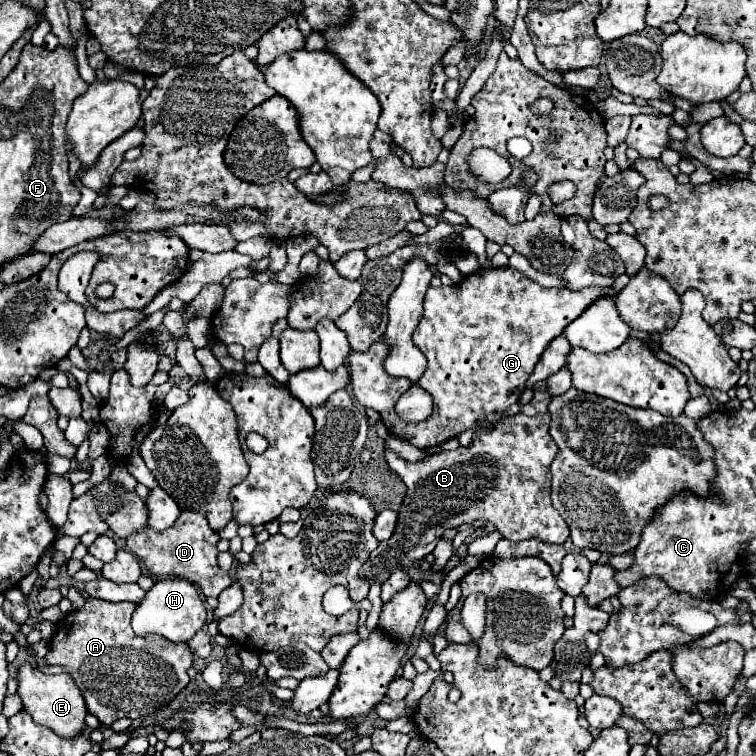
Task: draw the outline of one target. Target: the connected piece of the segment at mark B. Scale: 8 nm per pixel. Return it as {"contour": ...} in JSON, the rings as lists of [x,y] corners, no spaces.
{"contour":[[[540,381],[534,385],[534,397],[530,403],[522,407],[522,413],[504,417],[500,423],[478,431],[476,437],[468,447],[460,447],[456,451],[442,451],[432,457],[426,457],[424,461],[404,461],[402,457],[396,457],[392,451],[384,451],[386,461],[394,473],[402,477],[402,481],[408,487],[406,499],[402,503],[398,525],[394,535],[388,541],[382,541],[368,557],[368,561],[362,565],[360,575],[370,581],[386,581],[392,571],[398,567],[408,567],[414,561],[424,559],[428,553],[434,551],[438,539],[442,533],[450,527],[458,527],[462,523],[472,523],[478,519],[486,519],[502,533],[508,541],[524,541],[530,537],[538,537],[546,543],[564,543],[570,535],[570,529],[566,521],[556,513],[550,501],[550,463],[554,461],[558,447],[548,435],[550,415],[548,415],[548,403],[550,393],[546,381]]]}

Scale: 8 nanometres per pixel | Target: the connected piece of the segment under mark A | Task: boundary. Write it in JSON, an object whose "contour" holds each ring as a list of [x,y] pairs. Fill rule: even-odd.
{"contour":[[[86,599],[84,609],[68,613],[52,637],[46,665],[62,665],[82,691],[88,711],[110,727],[116,719],[142,719],[166,707],[190,681],[188,667],[192,651],[188,645],[176,645],[160,635],[138,637],[130,627],[136,605],[110,603],[104,599]]]}

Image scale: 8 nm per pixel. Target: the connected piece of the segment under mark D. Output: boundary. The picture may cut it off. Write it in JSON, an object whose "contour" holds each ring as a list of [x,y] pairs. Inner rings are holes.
{"contour":[[[182,511],[176,523],[166,531],[154,531],[150,527],[140,529],[140,533],[132,533],[132,537],[126,539],[128,549],[140,557],[144,567],[154,577],[180,577],[192,581],[206,597],[218,597],[224,587],[230,587],[230,575],[228,571],[222,571],[216,563],[216,543],[218,533],[210,529],[204,515],[194,511]]]}

